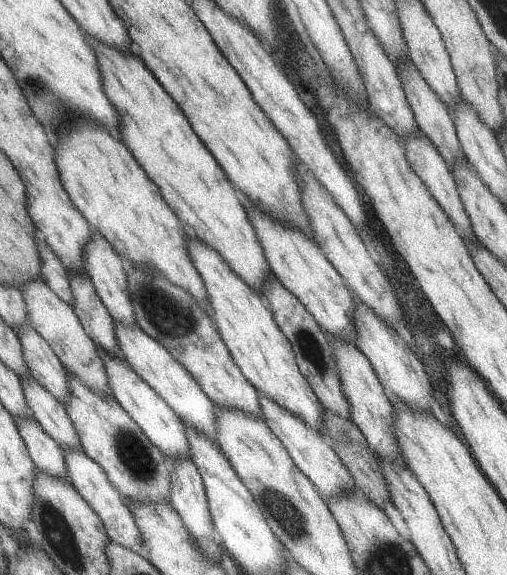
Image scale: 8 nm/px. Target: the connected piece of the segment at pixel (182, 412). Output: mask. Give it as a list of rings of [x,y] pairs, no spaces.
[[[115,323],[115,335],[117,335],[117,345],[126,363],[161,397],[161,401],[169,405],[169,409],[181,419],[183,425],[197,429],[199,433],[207,435],[217,447],[220,447],[217,427],[215,427],[216,406],[209,400],[209,397],[205,396],[191,373],[178,363],[161,343],[144,333],[139,326],[129,327],[129,325]]]

